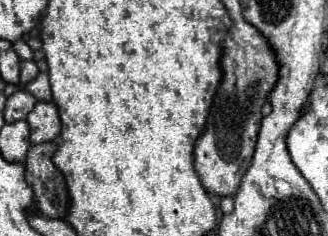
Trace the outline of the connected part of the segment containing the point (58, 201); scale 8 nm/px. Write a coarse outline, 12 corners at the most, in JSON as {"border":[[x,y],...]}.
{"border":[[55,142],[31,146],[25,178],[37,210],[65,218],[63,174],[51,162]]}

